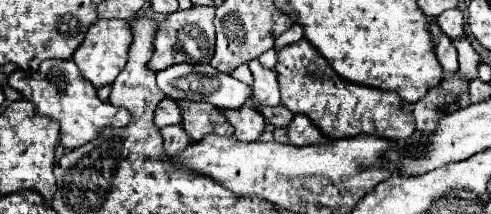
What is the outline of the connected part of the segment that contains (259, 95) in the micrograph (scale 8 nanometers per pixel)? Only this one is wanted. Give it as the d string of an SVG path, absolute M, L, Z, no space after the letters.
M259 60L249 62L249 68L255 78L251 100L259 106L277 106L279 104L279 84L277 84L275 72L263 68Z

